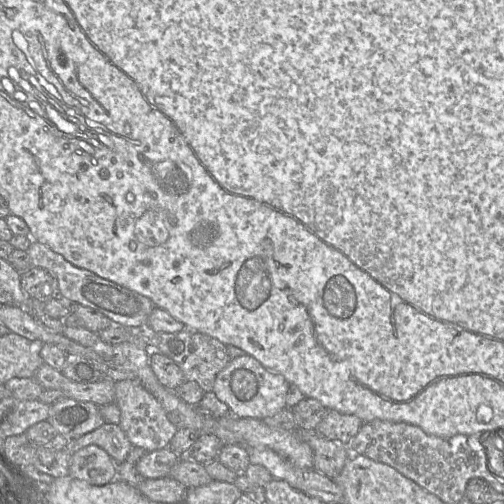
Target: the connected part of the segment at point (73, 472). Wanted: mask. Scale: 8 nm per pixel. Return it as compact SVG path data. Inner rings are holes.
M89 445L71 457L69 476L92 485L103 486L117 478L117 465L104 449Z

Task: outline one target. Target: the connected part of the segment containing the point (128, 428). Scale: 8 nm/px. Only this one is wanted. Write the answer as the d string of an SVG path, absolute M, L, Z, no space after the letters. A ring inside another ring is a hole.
M138 380L117 381L114 387L114 403L121 412L119 426L131 444L143 448L147 453L169 447L169 443L178 429L169 421L165 410L156 398Z

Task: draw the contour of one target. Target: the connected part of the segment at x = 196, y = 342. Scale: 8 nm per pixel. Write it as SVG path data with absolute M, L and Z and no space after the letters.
M184 329L174 333L147 334L151 352L159 352L172 359L181 369L186 381L196 382L204 392L211 392L217 374L231 358L226 346L219 340L194 330Z

